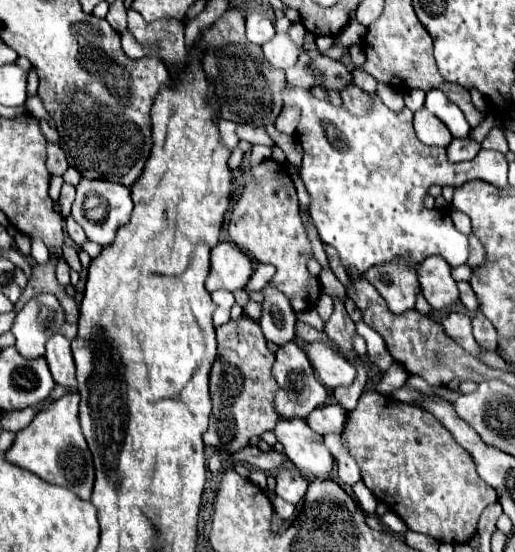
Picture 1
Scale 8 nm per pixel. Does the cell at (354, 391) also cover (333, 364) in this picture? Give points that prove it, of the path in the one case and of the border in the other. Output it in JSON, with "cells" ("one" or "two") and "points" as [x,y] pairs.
{"cells":"two","points":[[332,391],[335,388],[349,387],[355,381],[355,378],[358,374],[358,370],[354,364],[351,364],[349,358]]}

